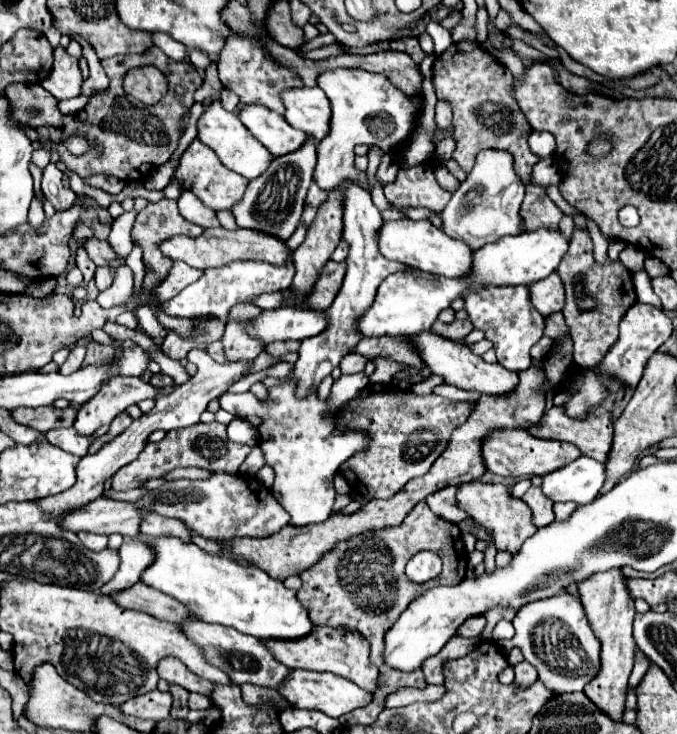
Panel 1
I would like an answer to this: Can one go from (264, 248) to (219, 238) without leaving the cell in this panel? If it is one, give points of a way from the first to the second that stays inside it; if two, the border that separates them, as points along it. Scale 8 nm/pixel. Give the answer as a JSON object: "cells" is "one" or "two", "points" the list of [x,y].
{"cells":"one","points":[[241,249]]}

